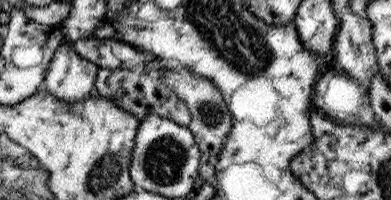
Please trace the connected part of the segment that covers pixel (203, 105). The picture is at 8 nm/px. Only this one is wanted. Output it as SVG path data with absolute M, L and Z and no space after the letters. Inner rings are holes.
M168 63L166 68L160 69L160 80L166 89L172 89L176 98L184 103L190 115L190 124L187 128L192 133L194 142L199 150L198 184L212 180L223 142L226 140L228 131L231 128L231 115L226 109L222 95L214 88L212 82L206 78L198 76L186 67L179 67L173 63Z

